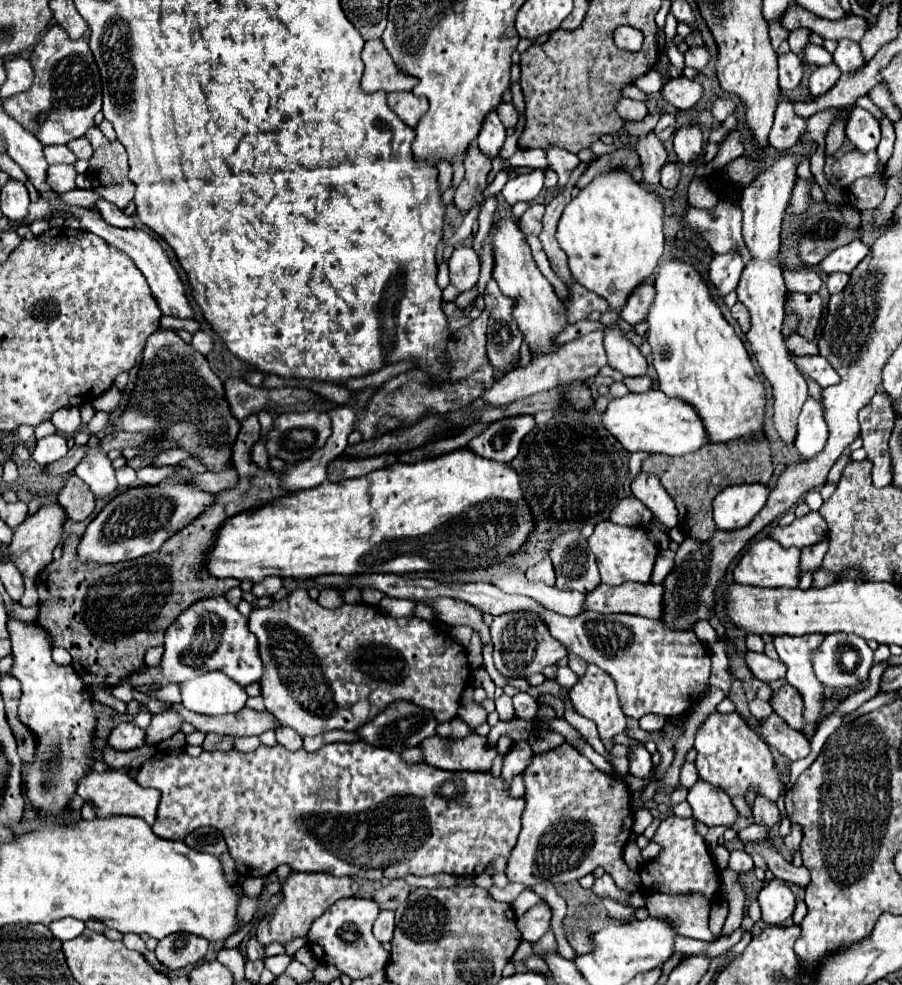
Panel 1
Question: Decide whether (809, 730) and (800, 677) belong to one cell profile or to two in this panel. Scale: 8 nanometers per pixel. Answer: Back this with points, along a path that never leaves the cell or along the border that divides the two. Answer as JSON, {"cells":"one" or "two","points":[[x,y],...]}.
{"cells":"two","points":[[785,682],[788,682],[790,685],[792,685],[792,687],[795,687],[802,694],[805,709],[804,717],[811,723],[818,723]]}

